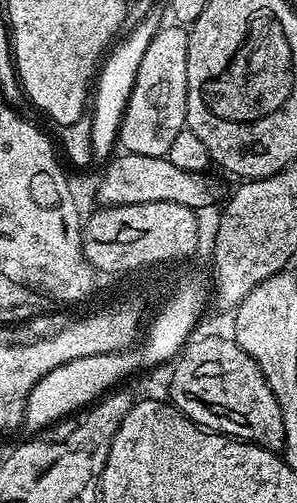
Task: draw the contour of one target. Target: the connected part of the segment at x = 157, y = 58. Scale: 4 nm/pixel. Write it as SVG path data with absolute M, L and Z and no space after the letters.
M168 22L157 30L139 63L137 78L121 120L119 147L139 156L167 156L174 138L188 122L187 27Z

